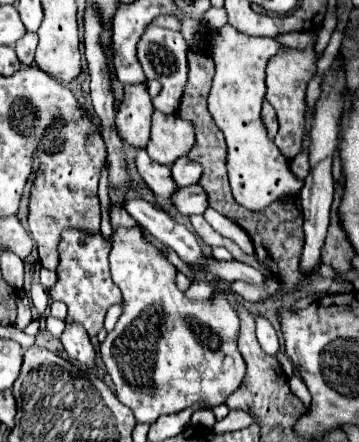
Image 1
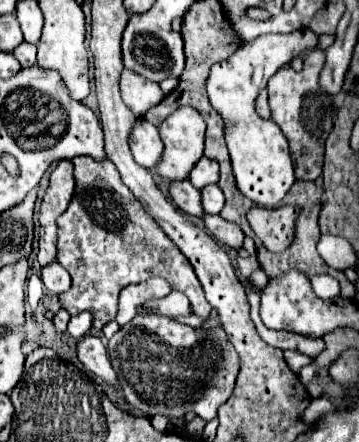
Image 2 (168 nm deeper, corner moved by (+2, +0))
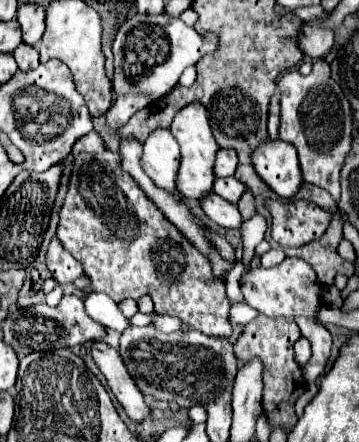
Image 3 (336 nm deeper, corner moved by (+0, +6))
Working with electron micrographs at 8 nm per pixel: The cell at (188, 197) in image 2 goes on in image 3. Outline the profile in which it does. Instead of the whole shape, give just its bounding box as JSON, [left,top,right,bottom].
[200,192,244,230]

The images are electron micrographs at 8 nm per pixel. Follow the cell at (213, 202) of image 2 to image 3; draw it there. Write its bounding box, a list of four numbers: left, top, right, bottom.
[214,176,244,204]

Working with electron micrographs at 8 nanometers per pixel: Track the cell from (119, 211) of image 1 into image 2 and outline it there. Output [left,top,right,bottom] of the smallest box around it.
[56,156,212,330]

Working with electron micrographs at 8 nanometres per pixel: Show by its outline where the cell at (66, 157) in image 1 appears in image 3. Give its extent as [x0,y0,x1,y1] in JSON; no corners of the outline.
[46,238,84,284]

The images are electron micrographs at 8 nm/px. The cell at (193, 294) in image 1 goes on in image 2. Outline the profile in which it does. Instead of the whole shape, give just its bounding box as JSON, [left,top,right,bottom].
[138,292,192,316]

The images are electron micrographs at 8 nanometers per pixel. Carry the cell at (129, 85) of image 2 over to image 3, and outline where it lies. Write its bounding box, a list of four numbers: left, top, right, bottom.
[106,96,148,130]

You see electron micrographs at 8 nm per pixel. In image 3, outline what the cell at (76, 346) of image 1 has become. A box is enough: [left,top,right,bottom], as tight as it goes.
[92,342,150,422]

